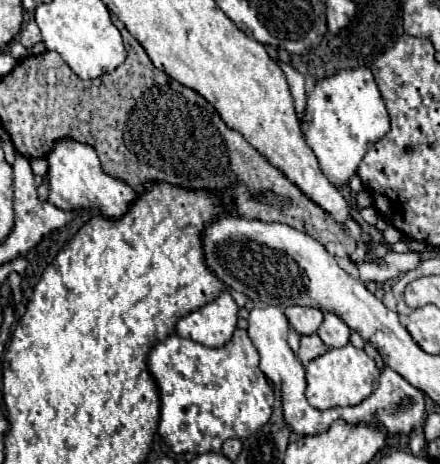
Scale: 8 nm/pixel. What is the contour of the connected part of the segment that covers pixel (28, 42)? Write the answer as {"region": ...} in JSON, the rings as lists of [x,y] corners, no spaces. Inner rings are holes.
{"region":[[[31,19],[31,21],[25,25],[25,29],[21,31],[21,43],[23,43],[25,47],[31,47],[31,45],[35,45],[35,43],[39,43],[39,41],[41,41],[39,27],[37,27],[37,23]]]}

